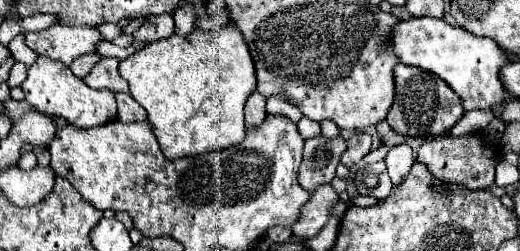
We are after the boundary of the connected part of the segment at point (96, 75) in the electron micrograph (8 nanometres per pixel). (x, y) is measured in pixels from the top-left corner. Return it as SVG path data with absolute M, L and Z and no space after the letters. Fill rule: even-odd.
M104 57L104 59L100 59L92 67L92 71L84 77L86 85L96 87L96 89L106 87L106 89L110 89L114 93L116 91L128 91L126 81L118 73L118 63L120 63L120 59L116 59L116 57Z

